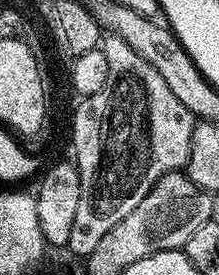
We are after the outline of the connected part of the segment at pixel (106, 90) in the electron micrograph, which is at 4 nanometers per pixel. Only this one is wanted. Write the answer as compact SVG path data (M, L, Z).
M108 35L103 38L102 48L106 55L106 67L108 68L108 82L98 95L92 96L84 108L79 111L76 121L76 143L80 149L80 168L77 169L82 183L82 195L78 195L78 211L74 215L74 228L70 231L70 239L66 246L80 259L86 259L94 247L114 223L122 223L142 199L168 173L175 173L183 170L188 164L190 155L190 143L194 135L194 127L198 124L197 118L192 116L182 102L166 87L162 75L154 69L142 57L126 39L115 35Z

